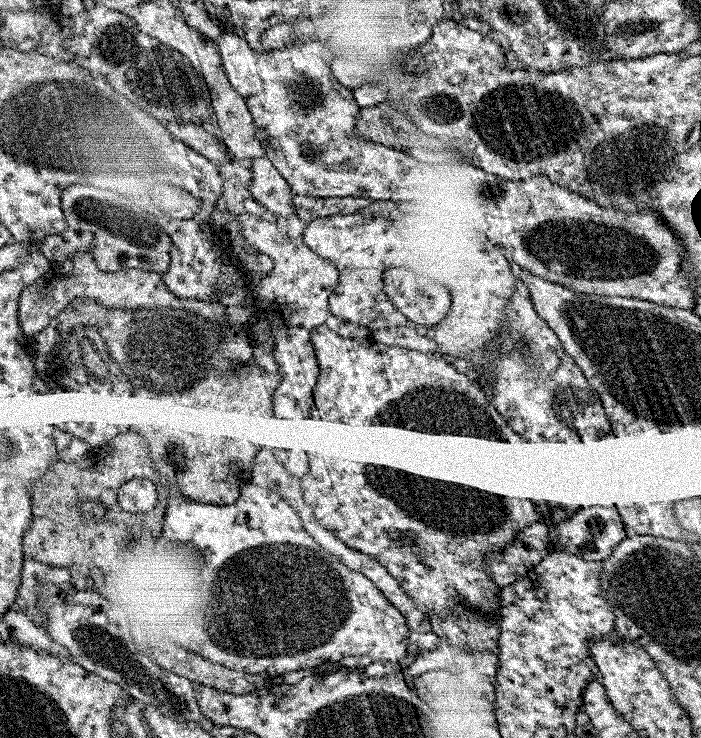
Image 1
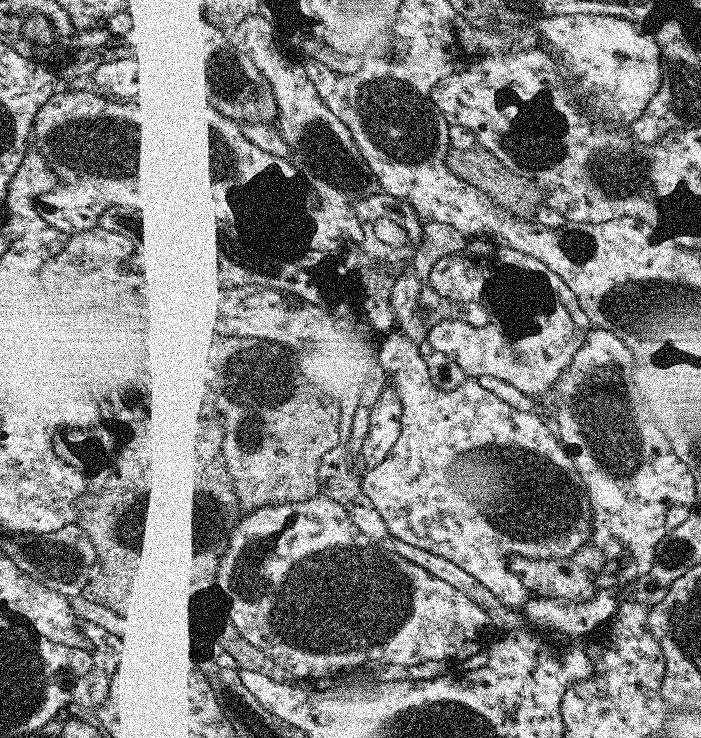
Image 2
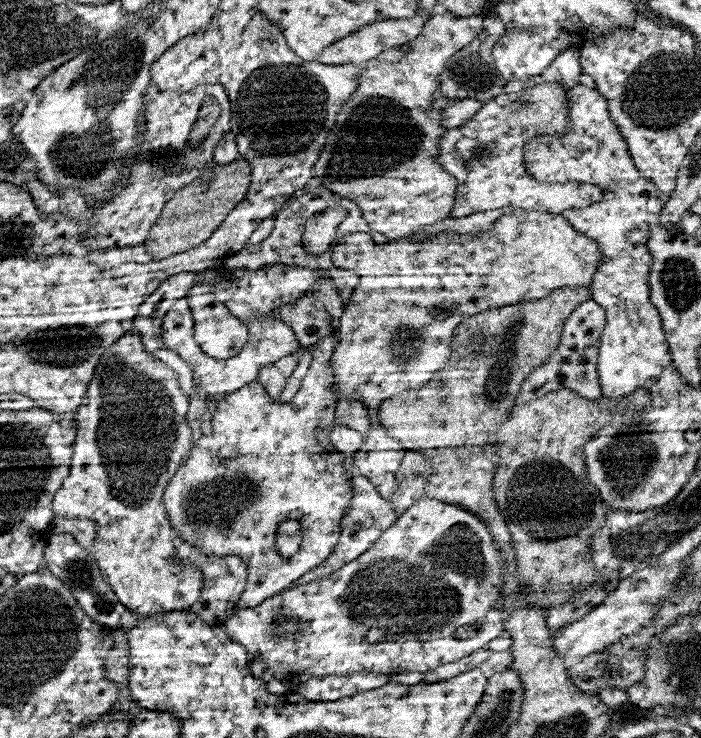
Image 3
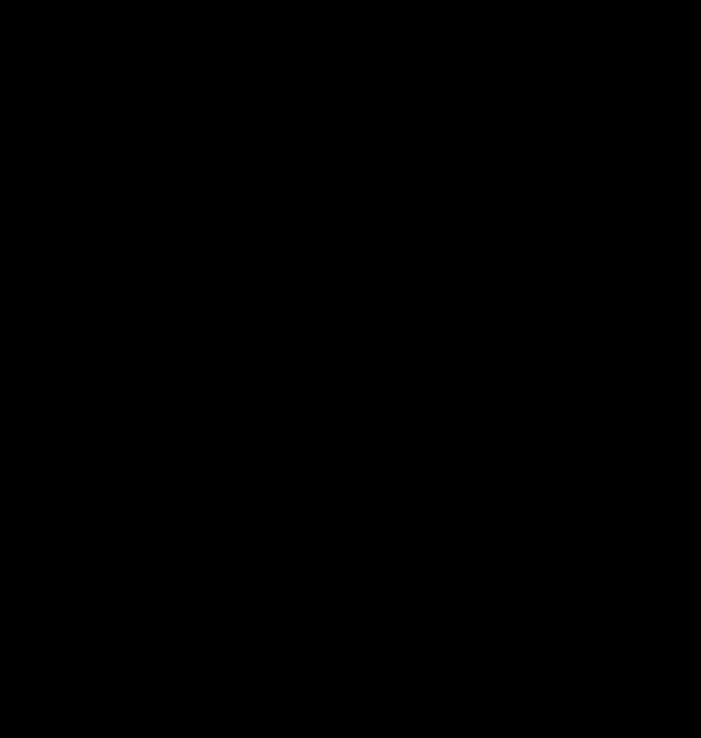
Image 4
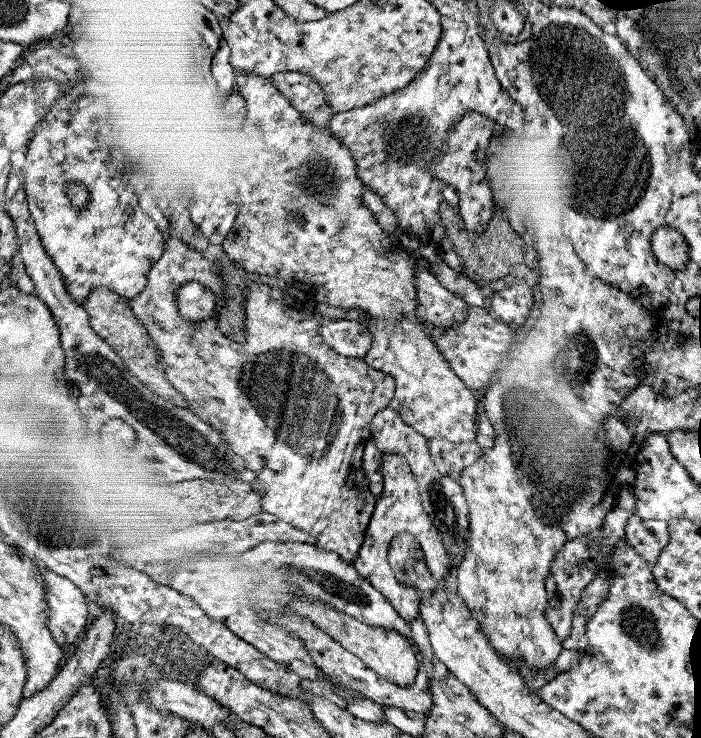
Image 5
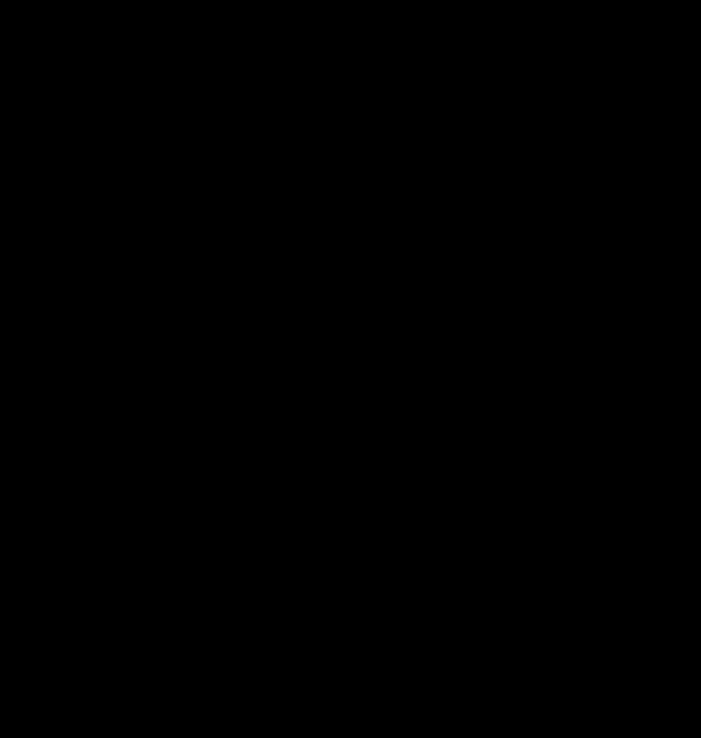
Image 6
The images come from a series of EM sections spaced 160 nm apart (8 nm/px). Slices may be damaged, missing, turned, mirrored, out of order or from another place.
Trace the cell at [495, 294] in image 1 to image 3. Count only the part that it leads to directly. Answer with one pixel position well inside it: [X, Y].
[251, 296]

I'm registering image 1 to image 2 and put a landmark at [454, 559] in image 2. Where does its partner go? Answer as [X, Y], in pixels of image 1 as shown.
[391, 553]

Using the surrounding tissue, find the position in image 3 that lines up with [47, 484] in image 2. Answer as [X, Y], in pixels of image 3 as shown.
[671, 449]

